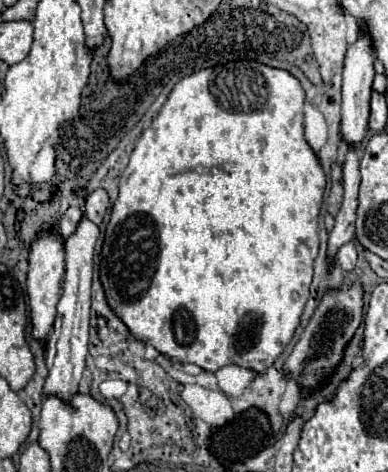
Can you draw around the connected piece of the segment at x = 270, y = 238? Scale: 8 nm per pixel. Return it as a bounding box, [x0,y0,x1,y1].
[100,61,324,375]

